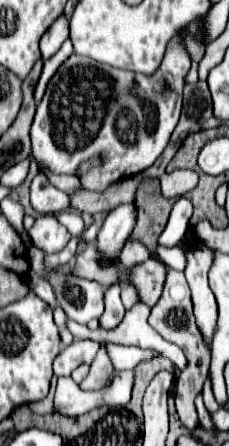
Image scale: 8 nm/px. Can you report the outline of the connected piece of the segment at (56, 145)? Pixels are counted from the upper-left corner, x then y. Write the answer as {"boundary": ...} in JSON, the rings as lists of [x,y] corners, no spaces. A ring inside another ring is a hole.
{"boundary":[[[204,18],[190,22],[168,42],[164,60],[152,76],[120,70],[78,54],[64,60],[50,78],[30,128],[36,162],[44,162],[54,174],[78,176],[82,188],[94,192],[104,192],[120,178],[152,166],[180,118],[184,76],[192,66],[184,40],[192,36],[202,42]],[[90,158],[100,158],[100,166],[80,174],[80,164]]]}

